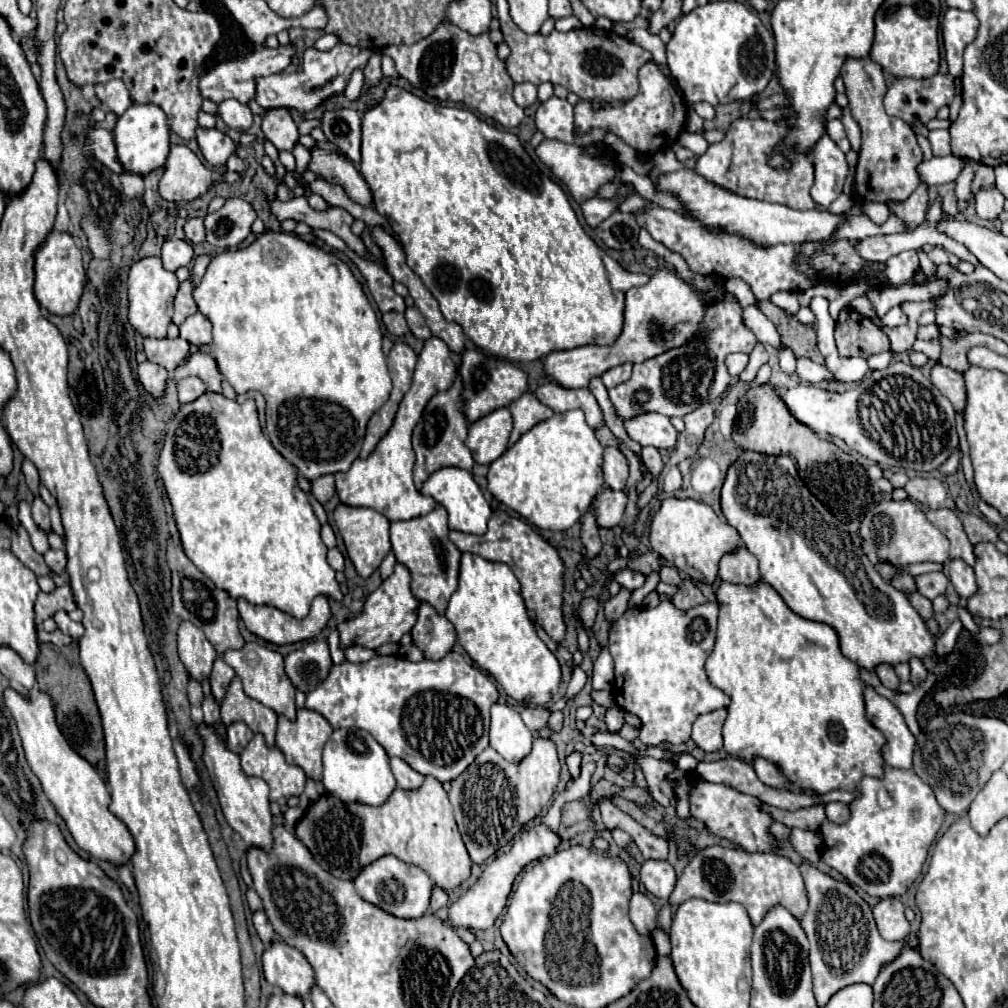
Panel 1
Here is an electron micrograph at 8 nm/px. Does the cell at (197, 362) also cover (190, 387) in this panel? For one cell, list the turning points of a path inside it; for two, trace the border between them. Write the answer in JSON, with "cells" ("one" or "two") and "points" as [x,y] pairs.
{"cells":"two","points":[[177,381],[189,376],[200,377],[200,379],[202,379],[202,381],[206,383],[207,390]]}

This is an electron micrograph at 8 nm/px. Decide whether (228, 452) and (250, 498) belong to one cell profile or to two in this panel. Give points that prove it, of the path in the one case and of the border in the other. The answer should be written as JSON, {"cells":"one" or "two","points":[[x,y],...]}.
{"cells":"one","points":[[239,477]]}

